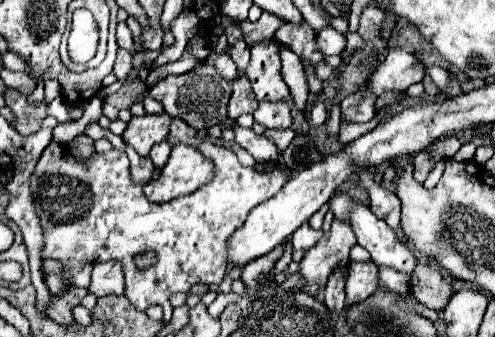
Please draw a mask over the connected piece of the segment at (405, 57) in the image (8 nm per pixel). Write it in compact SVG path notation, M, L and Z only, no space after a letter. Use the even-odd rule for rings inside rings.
M390 48L386 60L376 66L376 70L366 80L366 90L370 90L376 98L386 92L406 92L412 84L422 82L424 70L420 60L406 52L404 48Z

